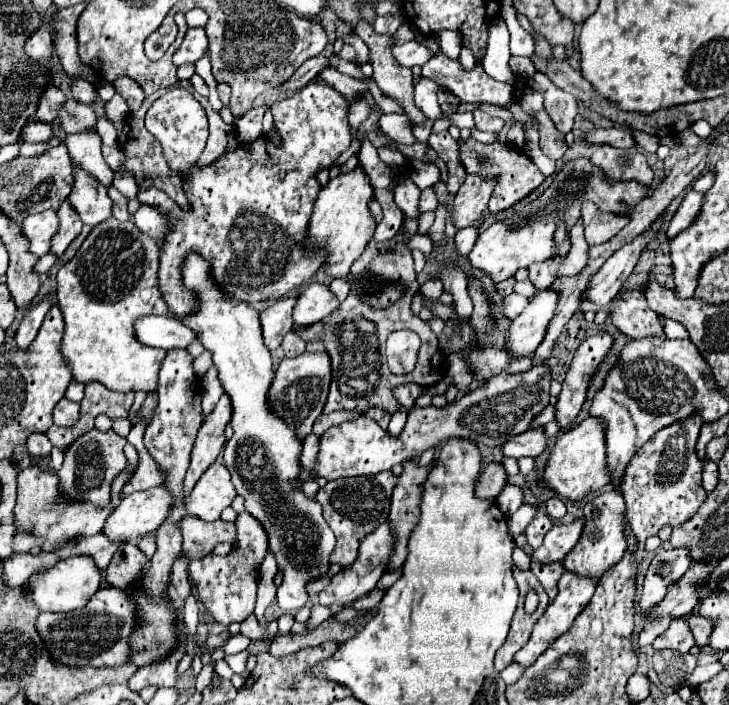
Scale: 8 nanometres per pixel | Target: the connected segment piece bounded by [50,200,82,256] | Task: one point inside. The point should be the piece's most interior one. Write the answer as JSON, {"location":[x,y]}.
{"location":[70,225]}

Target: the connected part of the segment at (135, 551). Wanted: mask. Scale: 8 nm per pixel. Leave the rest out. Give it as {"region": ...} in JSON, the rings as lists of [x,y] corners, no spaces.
{"region":[[[132,542],[122,546],[118,554],[114,554],[110,566],[106,568],[106,582],[114,588],[126,588],[134,578],[142,574],[142,570],[148,566],[148,558],[140,552],[140,548]]]}

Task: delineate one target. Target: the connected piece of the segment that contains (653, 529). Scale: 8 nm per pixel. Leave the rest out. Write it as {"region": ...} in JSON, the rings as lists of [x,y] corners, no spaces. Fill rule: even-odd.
{"region":[[[694,414],[694,418],[684,418],[682,422],[674,422],[674,426],[662,428],[638,450],[638,454],[628,464],[622,480],[622,494],[626,502],[628,524],[632,526],[640,546],[644,546],[648,536],[656,536],[662,526],[674,528],[684,524],[706,500],[706,492],[700,484],[702,462],[696,456],[700,426],[702,418]]]}

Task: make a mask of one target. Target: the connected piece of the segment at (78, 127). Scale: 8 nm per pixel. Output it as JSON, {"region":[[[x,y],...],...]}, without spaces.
{"region":[[[66,102],[64,110],[60,114],[62,114],[62,120],[64,120],[62,130],[66,130],[68,134],[76,134],[76,132],[82,132],[82,130],[96,130],[96,116],[84,104]]]}

